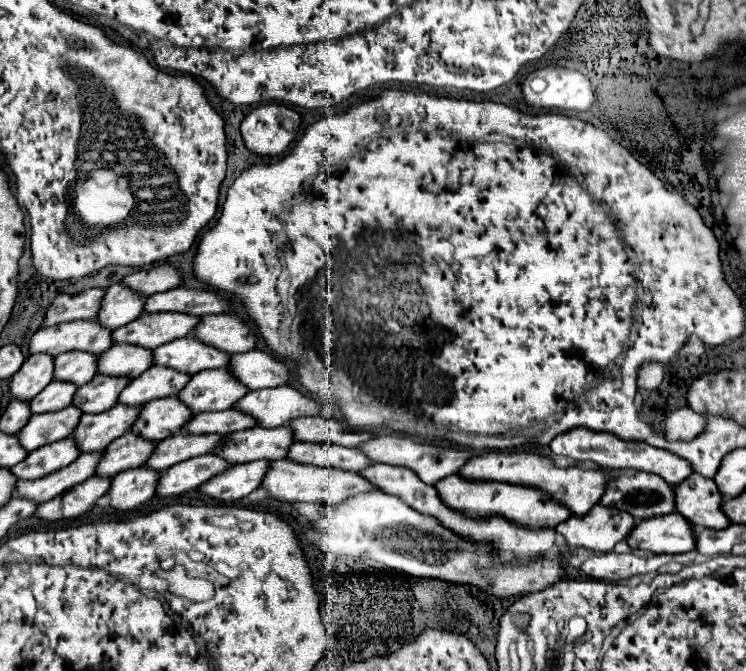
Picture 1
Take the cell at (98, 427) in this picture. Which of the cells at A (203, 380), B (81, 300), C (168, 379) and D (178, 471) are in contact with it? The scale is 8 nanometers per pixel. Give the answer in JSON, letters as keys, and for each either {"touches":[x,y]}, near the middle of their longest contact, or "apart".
{"A":"apart","B":"apart","C":{"touches":[128,404]},"D":"apart"}

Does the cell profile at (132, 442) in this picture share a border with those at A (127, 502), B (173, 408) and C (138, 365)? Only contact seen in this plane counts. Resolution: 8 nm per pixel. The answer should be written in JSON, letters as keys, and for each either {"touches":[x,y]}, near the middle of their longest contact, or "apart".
{"A":{"touches":[128,469]},"B":{"touches":[143,437]},"C":"apart"}

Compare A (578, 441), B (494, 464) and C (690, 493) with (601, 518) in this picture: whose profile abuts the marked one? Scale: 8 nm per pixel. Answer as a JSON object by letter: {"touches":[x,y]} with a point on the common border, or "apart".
{"A":"apart","B":{"touches":[587,511]},"C":"apart"}

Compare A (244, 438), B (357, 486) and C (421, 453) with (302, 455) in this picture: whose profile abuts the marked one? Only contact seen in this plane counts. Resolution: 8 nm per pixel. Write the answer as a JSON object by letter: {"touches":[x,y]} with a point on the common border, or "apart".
{"A":{"touches":[288,448]},"B":{"touches":[344,469]},"C":{"touches":[365,454]}}

